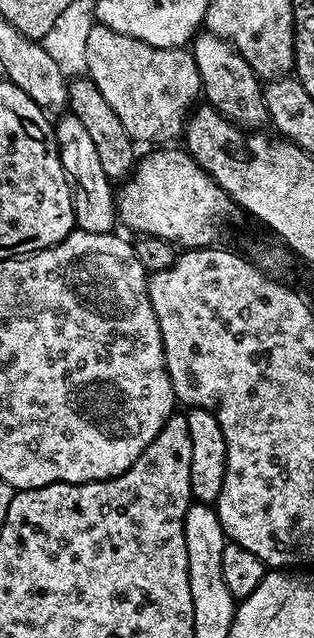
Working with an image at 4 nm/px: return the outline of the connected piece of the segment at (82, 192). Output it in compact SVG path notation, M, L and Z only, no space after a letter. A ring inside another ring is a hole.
M72 113L62 114L61 117L62 119L56 120L55 123L57 148L63 173L71 189L73 222L76 230L87 233L110 233L119 223L114 184L107 177L107 173L103 173L103 164L99 161L95 144L91 141L87 128L79 122L79 117L75 117Z

